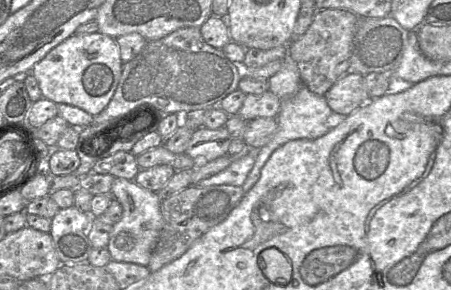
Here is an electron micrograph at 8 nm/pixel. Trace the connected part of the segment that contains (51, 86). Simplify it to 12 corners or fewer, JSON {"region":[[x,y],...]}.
{"region":[[73,34],[31,74],[42,97],[96,116],[123,62],[116,39]]}

